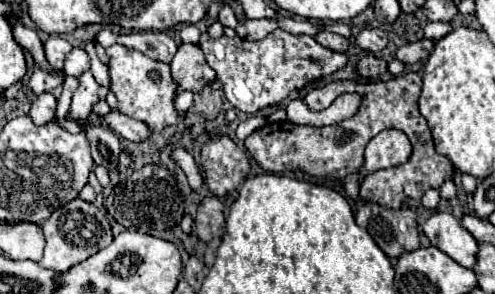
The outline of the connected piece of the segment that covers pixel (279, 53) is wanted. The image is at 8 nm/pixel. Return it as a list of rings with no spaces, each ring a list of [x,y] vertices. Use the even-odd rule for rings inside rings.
[[[275,29],[261,41],[247,41],[241,37],[231,39],[225,35],[213,39],[203,33],[199,47],[203,49],[209,67],[223,81],[227,101],[245,113],[257,113],[267,105],[281,103],[291,91],[301,89],[315,79],[329,77],[347,65],[343,53],[319,45],[311,35],[293,35],[283,29]]]

